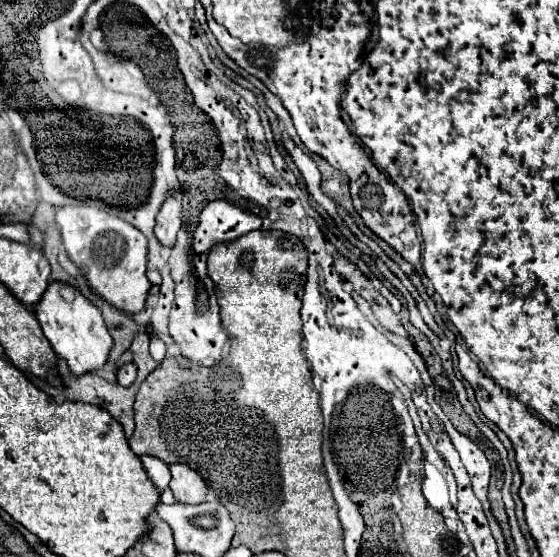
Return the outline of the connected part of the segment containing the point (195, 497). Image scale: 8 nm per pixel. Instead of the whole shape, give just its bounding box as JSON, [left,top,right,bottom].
[170,464,208,504]

